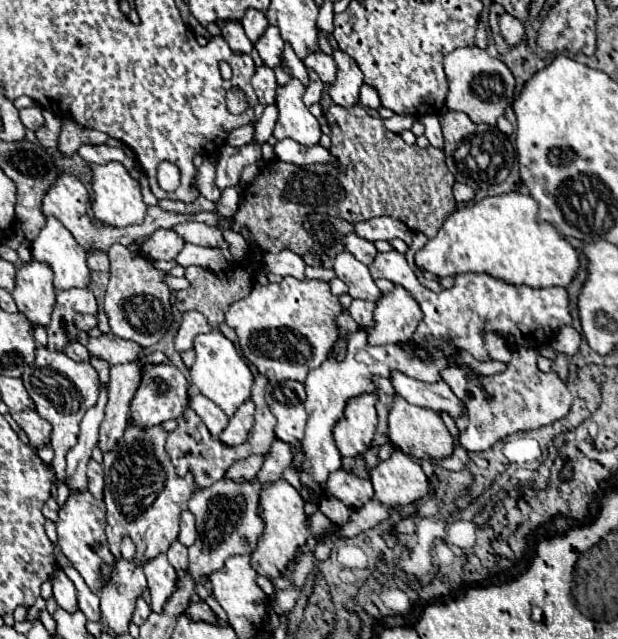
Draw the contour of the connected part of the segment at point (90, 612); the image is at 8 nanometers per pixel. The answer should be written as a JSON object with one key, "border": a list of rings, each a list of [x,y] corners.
{"border":[[[65,566],[63,572],[73,580],[75,588],[77,588],[77,592],[79,592],[79,610],[81,610],[89,620],[99,622],[99,620],[101,620],[101,614],[97,612],[97,594],[87,588],[87,584],[83,582],[83,578],[79,576],[79,572],[77,572],[75,568]]]}

